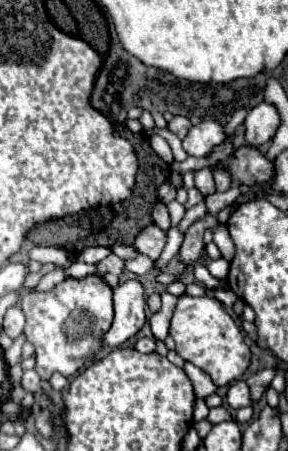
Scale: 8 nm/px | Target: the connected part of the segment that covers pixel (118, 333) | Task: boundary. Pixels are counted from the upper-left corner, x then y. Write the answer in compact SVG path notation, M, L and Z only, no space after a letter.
M125 281L113 289L115 319L111 329L103 335L101 343L109 347L119 347L129 337L137 335L145 325L145 295L139 281Z

